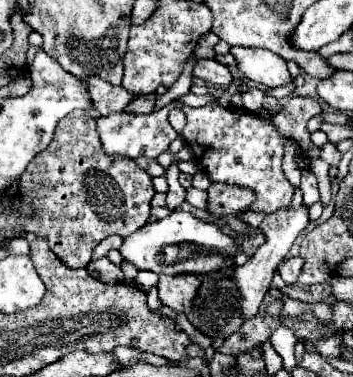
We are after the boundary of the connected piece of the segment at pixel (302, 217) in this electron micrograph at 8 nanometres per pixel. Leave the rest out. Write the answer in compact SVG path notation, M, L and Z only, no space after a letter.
M302 206L300 210L288 210L288 208L282 208L278 210L276 214L268 214L262 224L260 224L260 230L264 232L266 236L266 242L256 250L256 254L244 264L244 266L236 266L230 280L236 284L238 292L240 292L240 312L244 314L244 322L246 320L252 320L256 314L258 314L258 306L262 302L262 298L266 296L268 288L270 288L270 282L272 282L272 276L276 272L276 268L280 266L280 262L286 258L292 242L296 240L296 236L308 226L308 208Z

